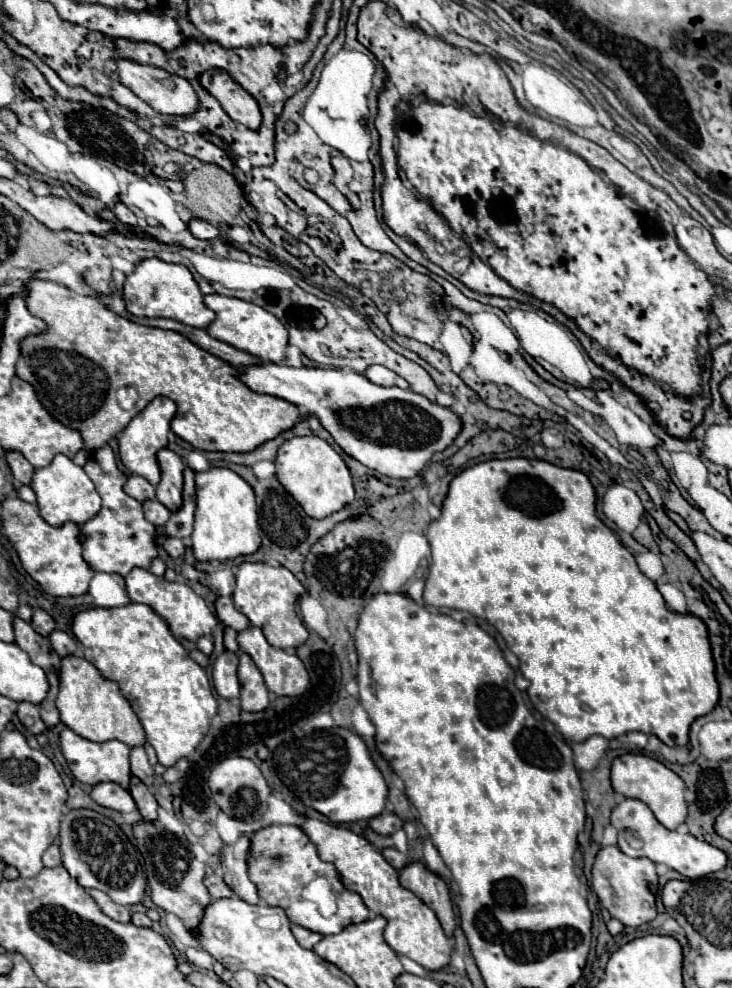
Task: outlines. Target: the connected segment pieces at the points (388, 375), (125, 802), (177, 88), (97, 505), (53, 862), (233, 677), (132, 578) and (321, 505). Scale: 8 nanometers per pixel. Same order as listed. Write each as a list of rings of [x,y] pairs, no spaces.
[[[369,366],[365,370],[365,376],[381,386],[399,386],[399,388],[409,388],[409,382],[405,378],[401,378],[397,372],[385,368],[385,366]]]
[[[101,782],[101,784],[93,786],[91,798],[99,806],[113,808],[117,812],[133,812],[137,808],[133,796],[127,790],[123,790],[119,784],[113,784],[113,782]]]
[[[117,58],[115,60],[115,74],[121,84],[131,88],[141,100],[145,100],[153,110],[161,114],[189,114],[193,108],[197,108],[197,94],[193,86],[175,74],[169,74],[167,70],[149,66],[149,64],[139,64],[129,58]]]
[[[57,454],[53,462],[41,470],[35,470],[31,488],[37,494],[37,506],[43,520],[51,526],[63,526],[65,522],[85,524],[101,510],[101,496],[95,490],[95,484],[85,474],[85,470],[63,454]]]
[[[51,844],[45,854],[43,854],[43,864],[45,866],[59,866],[61,864],[61,850],[57,844]]]
[[[223,652],[221,656],[215,658],[213,664],[213,686],[221,698],[239,698],[241,686],[237,678],[237,664],[239,658],[233,652]]]
[[[133,568],[133,572],[125,576],[125,584],[127,584],[129,600],[151,606],[159,616],[167,620],[175,638],[187,638],[191,642],[197,642],[201,636],[213,634],[215,628],[219,626],[215,614],[207,608],[205,600],[199,594],[195,594],[193,588],[187,586],[185,582],[167,582],[165,578],[159,578],[149,570]]]
[[[303,436],[303,438],[287,440],[279,448],[275,464],[277,464],[277,478],[281,480],[285,490],[313,518],[325,518],[355,500],[353,478],[345,460],[341,458],[341,454],[333,450],[331,444],[327,444],[325,440],[317,436]]]

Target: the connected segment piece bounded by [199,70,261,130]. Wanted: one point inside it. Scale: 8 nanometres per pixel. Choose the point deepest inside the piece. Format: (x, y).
(237, 103)

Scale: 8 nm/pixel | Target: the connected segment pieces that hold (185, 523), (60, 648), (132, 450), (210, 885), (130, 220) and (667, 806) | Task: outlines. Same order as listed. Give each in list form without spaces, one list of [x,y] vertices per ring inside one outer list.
[[[185,468],[185,490],[183,490],[183,506],[171,514],[171,518],[165,524],[163,536],[177,536],[187,538],[193,532],[193,516],[195,516],[195,472],[191,468]]]
[[[53,630],[53,632],[49,634],[49,642],[53,644],[55,652],[57,652],[61,658],[71,656],[71,654],[77,652],[77,642],[75,642],[69,634],[65,634],[65,632],[61,632],[61,630]]]
[[[153,398],[147,408],[143,412],[139,412],[129,424],[127,428],[121,432],[119,436],[119,456],[121,456],[121,462],[123,466],[131,472],[131,474],[139,474],[143,478],[147,478],[151,484],[157,484],[159,482],[159,476],[161,476],[161,470],[159,470],[159,462],[157,462],[157,452],[161,448],[167,446],[167,434],[169,434],[169,424],[173,420],[177,412],[177,404],[171,400],[171,398]]]
[[[217,874],[207,876],[207,878],[205,878],[205,886],[207,886],[209,894],[211,894],[215,900],[219,900],[219,898],[231,898],[231,896],[233,896],[233,890],[231,890],[231,888],[223,882],[223,878],[217,876]]]
[[[117,202],[115,208],[113,208],[113,212],[115,212],[115,216],[117,216],[117,220],[119,220],[121,224],[131,226],[131,228],[137,226],[137,216],[135,216],[123,202]]]
[[[623,754],[613,760],[611,766],[611,784],[615,792],[627,796],[627,798],[639,798],[649,804],[653,814],[661,824],[665,824],[669,830],[675,830],[679,824],[687,818],[687,802],[685,802],[685,782],[669,770],[663,762],[643,756],[643,754]]]

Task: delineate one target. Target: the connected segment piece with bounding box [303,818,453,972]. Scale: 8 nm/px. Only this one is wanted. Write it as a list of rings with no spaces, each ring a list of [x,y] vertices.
[[[307,818],[303,830],[317,846],[319,858],[335,864],[345,888],[357,892],[369,910],[387,920],[385,940],[397,954],[403,954],[419,962],[423,968],[431,972],[449,966],[453,952],[451,940],[445,936],[435,912],[425,902],[421,902],[413,892],[405,890],[399,884],[397,870],[383,858],[379,850],[375,850],[375,846],[371,846],[371,842],[367,842],[363,836],[357,836],[349,828],[341,828],[337,824],[321,820]]]

